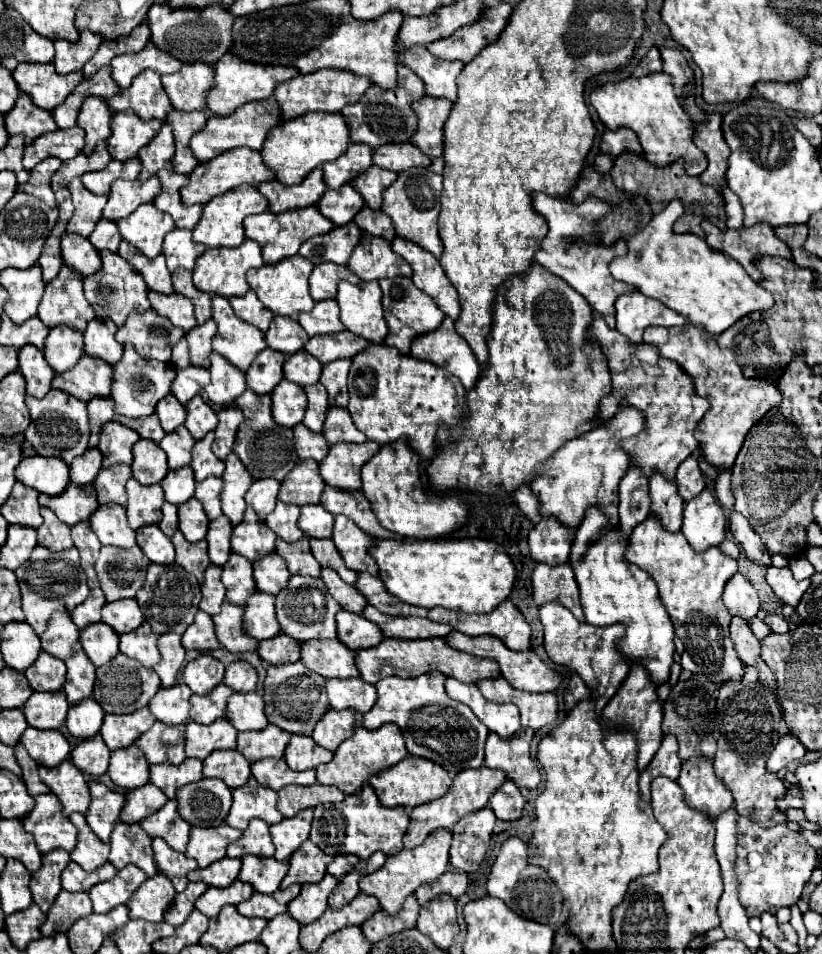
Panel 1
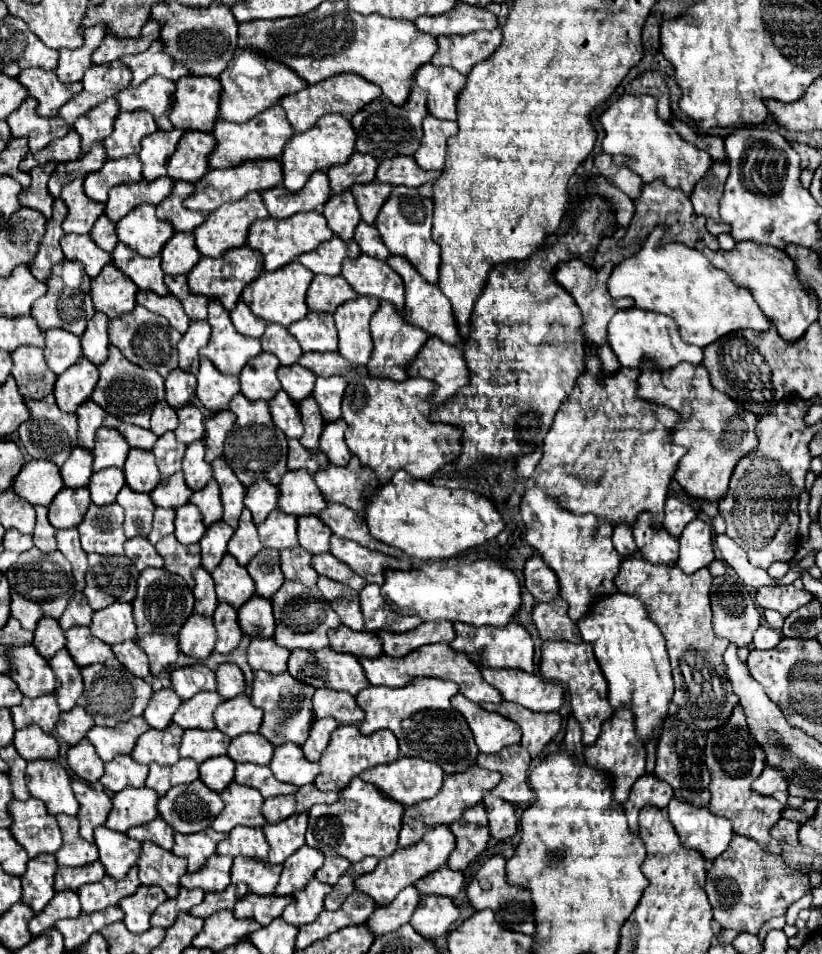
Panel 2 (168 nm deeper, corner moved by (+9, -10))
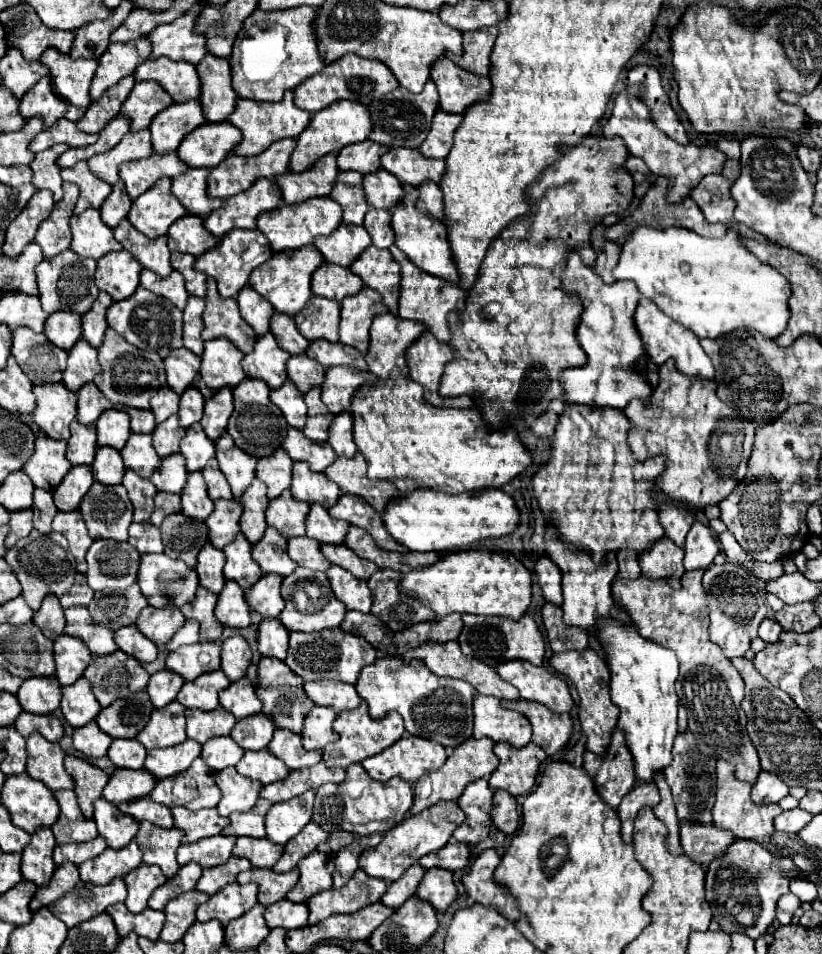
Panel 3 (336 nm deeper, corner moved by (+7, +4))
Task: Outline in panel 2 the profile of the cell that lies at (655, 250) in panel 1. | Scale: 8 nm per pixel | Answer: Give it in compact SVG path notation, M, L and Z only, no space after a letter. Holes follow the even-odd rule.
M660 224L651 232L637 254L625 258L613 268L607 288L615 300L629 296L635 300L635 306L643 310L671 316L677 322L683 340L701 348L735 330L769 330L771 320L761 312L749 290L737 288L735 282L731 282L723 270L715 268L701 250L677 242L656 245L664 232L665 225Z

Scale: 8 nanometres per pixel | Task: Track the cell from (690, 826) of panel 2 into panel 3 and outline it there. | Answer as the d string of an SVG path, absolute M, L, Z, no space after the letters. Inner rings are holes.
M689 822L681 824L681 848L693 862L703 868L707 868L715 858L721 858L733 840L735 836L729 830Z

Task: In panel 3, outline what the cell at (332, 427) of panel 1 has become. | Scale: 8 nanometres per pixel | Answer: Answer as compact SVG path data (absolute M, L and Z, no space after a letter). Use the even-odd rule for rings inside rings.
M349 412L335 416L329 428L329 444L333 446L337 456L353 458L353 454L357 454L357 446L353 442L353 418Z

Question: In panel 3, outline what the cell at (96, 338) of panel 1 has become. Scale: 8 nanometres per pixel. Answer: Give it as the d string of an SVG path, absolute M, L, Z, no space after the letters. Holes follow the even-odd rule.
M99 292L93 308L83 316L83 338L85 338L91 346L95 346L95 348L99 348L101 342L103 342L103 334L105 334L105 330L107 330L105 312L107 312L107 308L109 308L111 302L113 302L113 300L109 298L109 294Z

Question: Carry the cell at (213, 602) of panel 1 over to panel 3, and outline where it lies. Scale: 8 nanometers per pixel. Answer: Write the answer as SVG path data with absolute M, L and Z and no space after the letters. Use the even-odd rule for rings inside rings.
M207 542L199 556L197 556L199 564L197 564L197 574L199 574L199 584L205 586L207 590L219 594L223 584L225 584L225 576L223 576L223 566L225 566L225 554L223 550L217 550L211 542Z

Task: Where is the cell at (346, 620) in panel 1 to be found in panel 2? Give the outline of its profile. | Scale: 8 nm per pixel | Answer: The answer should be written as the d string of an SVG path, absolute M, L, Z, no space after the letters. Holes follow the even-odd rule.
M339 626L335 632L331 632L329 640L331 640L331 648L335 648L337 652L349 652L353 656L367 656L367 658L375 658L383 654L381 640L373 632L365 632L365 630L353 632L347 626Z

